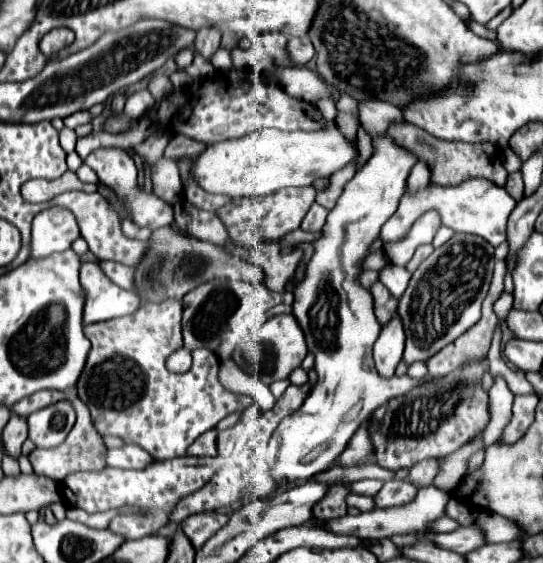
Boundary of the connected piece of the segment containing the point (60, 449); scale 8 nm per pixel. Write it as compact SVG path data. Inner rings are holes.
M72 395L70 401L72 401L72 407L76 409L76 425L74 425L72 433L68 435L68 439L64 441L64 445L58 445L56 449L34 449L28 455L34 471L54 479L56 483L64 481L70 473L76 473L76 471L102 471L106 467L106 461L104 461L106 445L104 445L100 433L92 425L88 407L78 399L78 395Z

